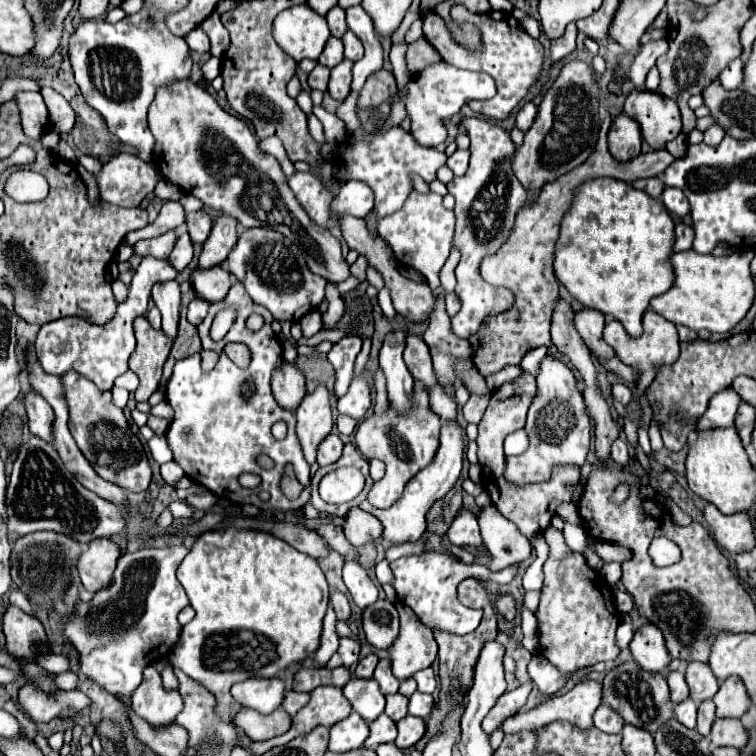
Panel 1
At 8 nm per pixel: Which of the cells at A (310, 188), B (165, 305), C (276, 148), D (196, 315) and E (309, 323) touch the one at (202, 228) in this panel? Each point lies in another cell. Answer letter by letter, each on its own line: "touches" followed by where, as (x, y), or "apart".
A: apart
B: apart
C: apart
D: apart
E: apart

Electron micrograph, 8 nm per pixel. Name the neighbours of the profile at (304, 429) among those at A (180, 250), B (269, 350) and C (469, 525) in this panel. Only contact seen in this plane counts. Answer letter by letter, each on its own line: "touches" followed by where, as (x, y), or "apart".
A: apart
B: touches (298, 440)
C: apart

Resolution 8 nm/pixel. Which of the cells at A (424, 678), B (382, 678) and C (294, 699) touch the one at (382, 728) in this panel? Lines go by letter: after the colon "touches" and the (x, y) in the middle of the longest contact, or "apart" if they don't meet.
A: apart
B: apart
C: apart

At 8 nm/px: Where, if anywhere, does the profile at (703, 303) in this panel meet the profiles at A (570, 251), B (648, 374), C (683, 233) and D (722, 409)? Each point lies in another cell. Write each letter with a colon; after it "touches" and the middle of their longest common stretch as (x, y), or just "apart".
A: touches (671, 286)
B: touches (663, 316)
C: touches (683, 250)
D: apart

